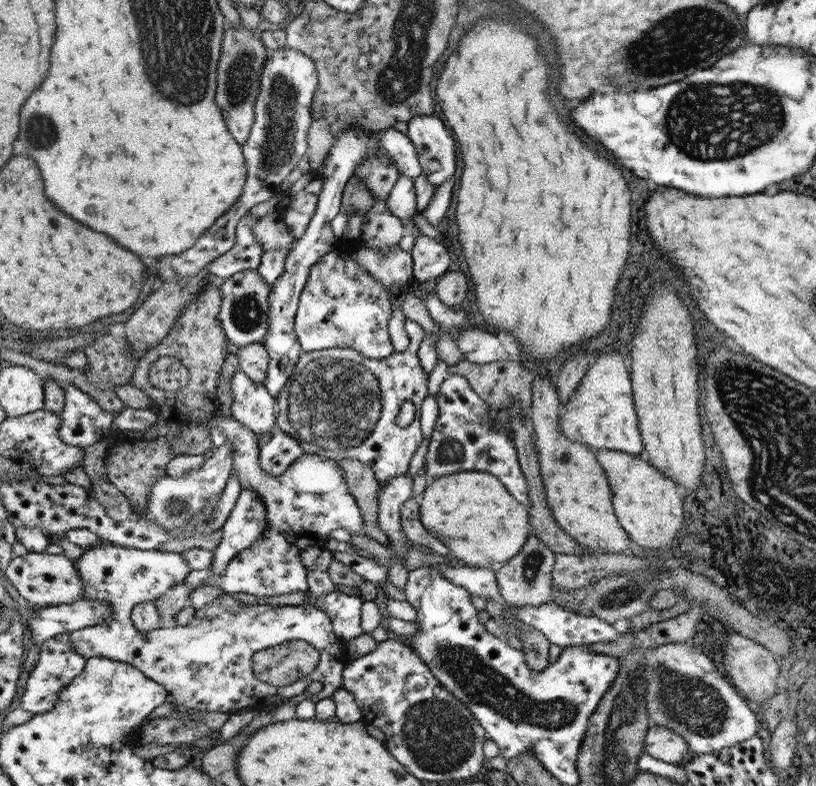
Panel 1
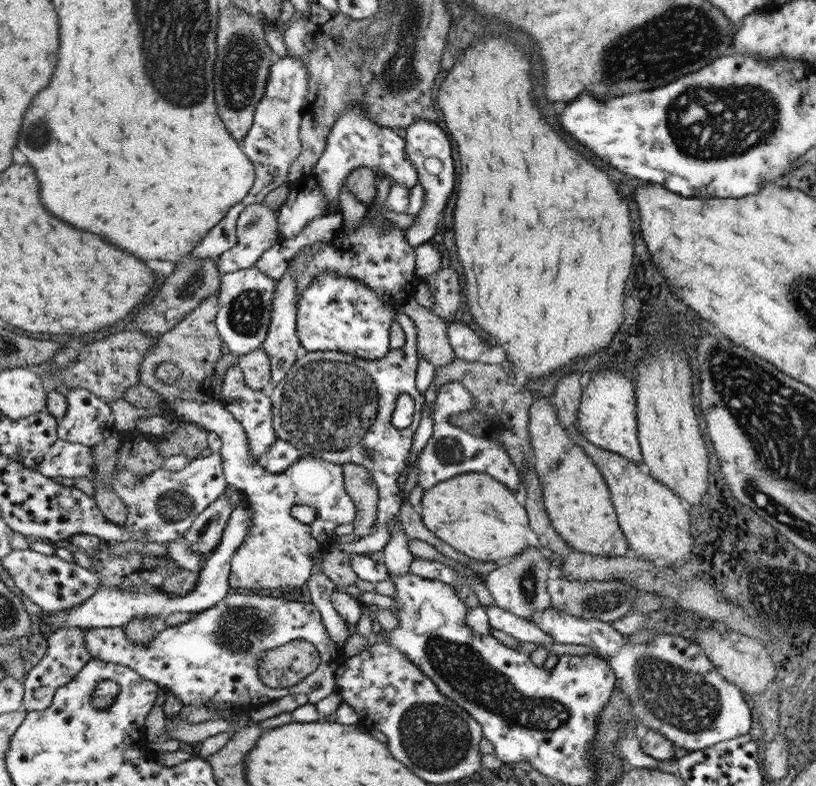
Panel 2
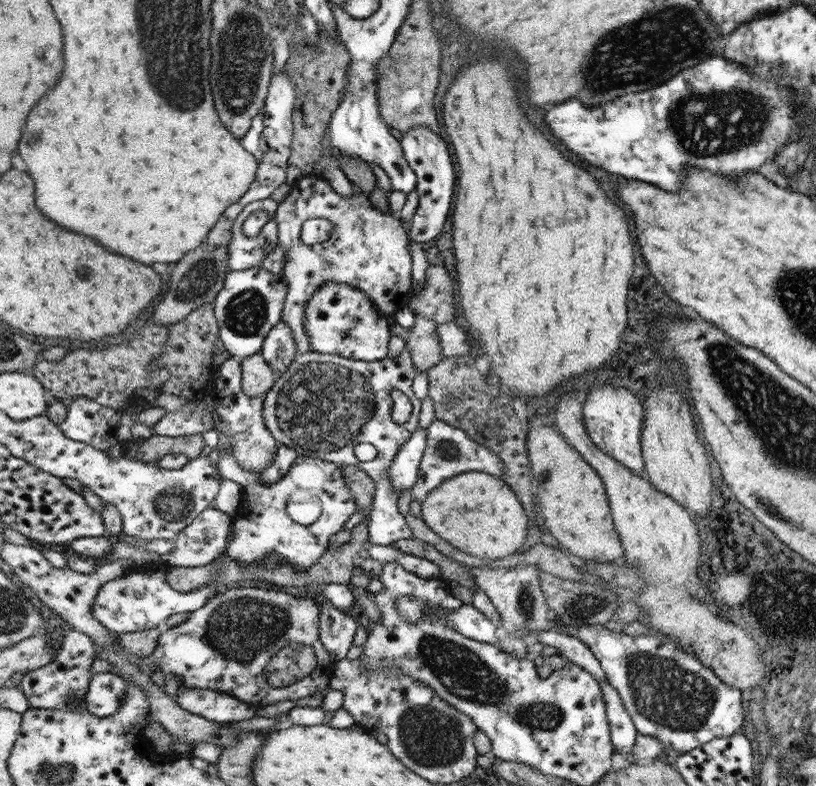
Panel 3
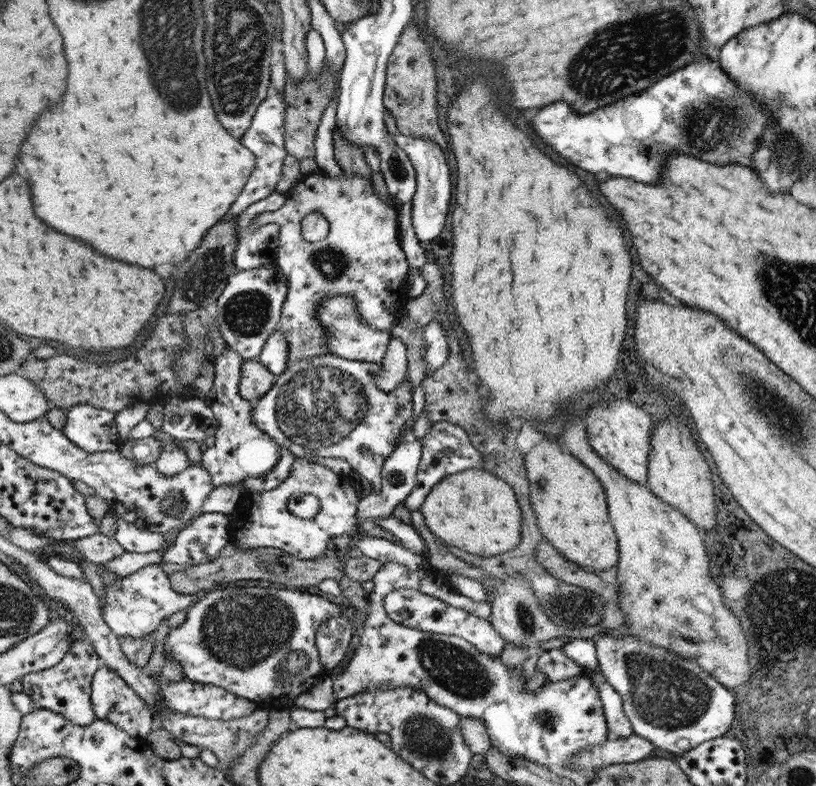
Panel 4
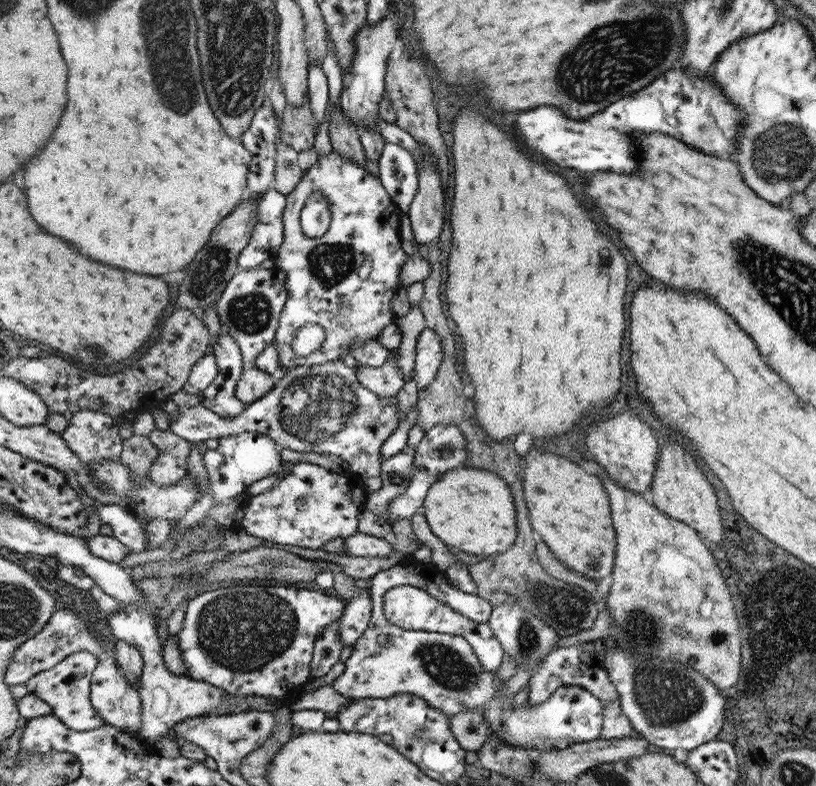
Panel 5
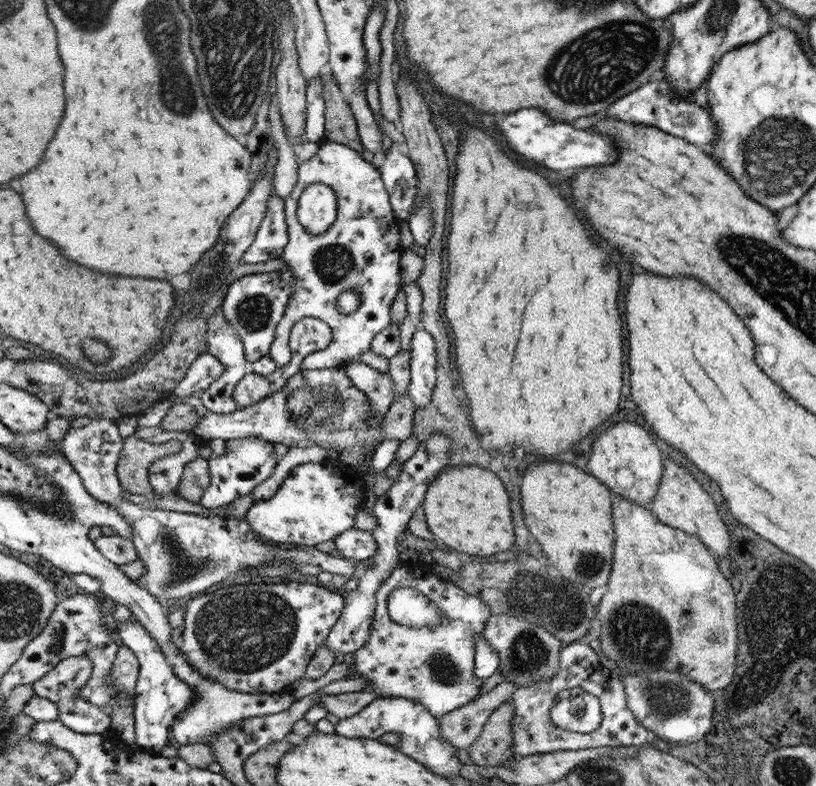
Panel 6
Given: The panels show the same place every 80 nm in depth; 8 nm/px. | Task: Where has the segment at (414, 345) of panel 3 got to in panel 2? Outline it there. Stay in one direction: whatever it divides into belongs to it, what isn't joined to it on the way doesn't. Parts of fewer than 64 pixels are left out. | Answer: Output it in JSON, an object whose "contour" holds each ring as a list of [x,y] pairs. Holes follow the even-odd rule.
{"contour":[[[415,298],[397,311],[410,317],[416,325],[418,356],[428,359],[435,367],[450,364],[457,358],[448,340],[450,322],[420,306]]]}

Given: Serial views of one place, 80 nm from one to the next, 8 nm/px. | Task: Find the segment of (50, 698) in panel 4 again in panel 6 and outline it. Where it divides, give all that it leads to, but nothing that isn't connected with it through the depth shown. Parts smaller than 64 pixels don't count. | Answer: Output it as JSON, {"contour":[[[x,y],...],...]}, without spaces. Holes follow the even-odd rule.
{"contour":[[[82,655],[71,656],[69,659],[61,660],[45,678],[31,686],[34,689],[34,695],[46,698],[58,706],[59,720],[62,724],[69,726],[74,732],[102,734],[110,731],[110,715],[104,714],[102,709],[76,694],[88,683],[92,670],[93,664],[90,658]]]}

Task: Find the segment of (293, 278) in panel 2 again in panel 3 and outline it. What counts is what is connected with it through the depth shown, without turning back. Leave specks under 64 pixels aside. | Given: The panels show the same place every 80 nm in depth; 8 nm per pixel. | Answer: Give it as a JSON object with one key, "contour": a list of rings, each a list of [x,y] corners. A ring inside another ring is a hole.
{"contour":[[[280,320],[269,333],[268,338],[264,340],[260,353],[270,365],[275,376],[279,377],[290,366],[296,357],[296,352],[296,341],[292,338],[292,328],[286,321]]]}

